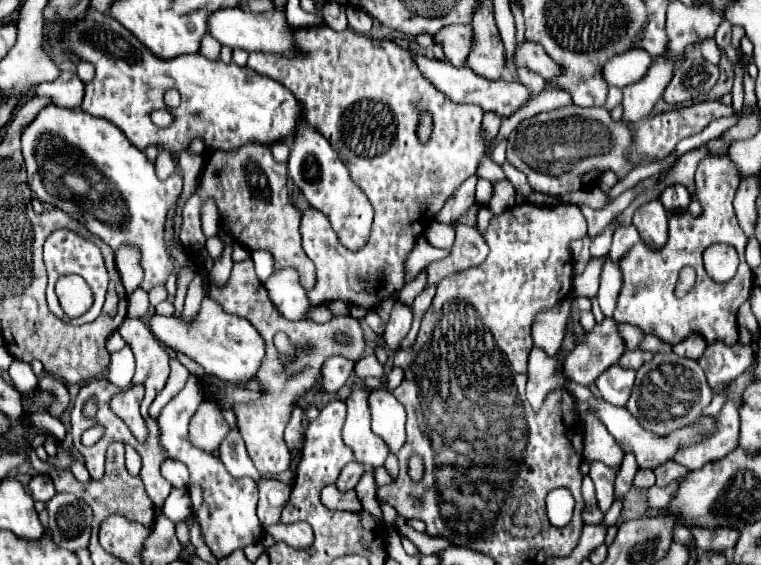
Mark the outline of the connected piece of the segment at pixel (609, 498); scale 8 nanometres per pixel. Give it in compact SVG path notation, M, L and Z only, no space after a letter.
M591 463L591 469L589 469L589 475L595 483L595 491L597 491L597 503L599 503L599 509L605 513L611 503L613 503L613 483L615 483L615 477L619 473L620 466L607 467L605 463Z

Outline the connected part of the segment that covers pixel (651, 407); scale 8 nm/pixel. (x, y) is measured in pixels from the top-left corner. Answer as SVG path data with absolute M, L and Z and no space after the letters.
M657 353L655 359L637 371L635 387L625 409L643 429L655 431L657 435L669 435L671 431L689 425L693 419L699 419L703 407L707 407L711 399L713 391L697 361L679 357L675 353Z

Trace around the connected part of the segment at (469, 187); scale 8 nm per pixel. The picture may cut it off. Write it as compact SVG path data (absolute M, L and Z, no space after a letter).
M477 175L466 179L436 215L436 220L450 224L465 213L475 203L475 188L478 179Z

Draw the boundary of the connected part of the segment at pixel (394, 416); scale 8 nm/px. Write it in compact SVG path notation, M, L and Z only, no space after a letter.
M389 391L369 393L371 429L379 435L391 453L397 453L405 443L405 407Z

